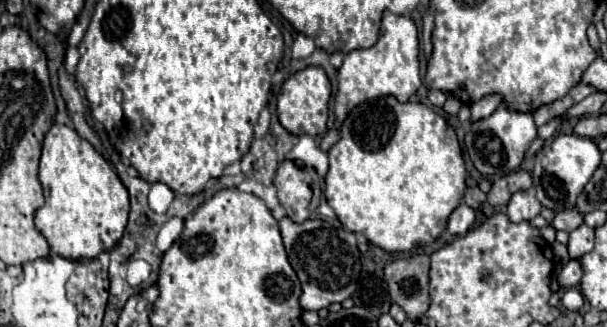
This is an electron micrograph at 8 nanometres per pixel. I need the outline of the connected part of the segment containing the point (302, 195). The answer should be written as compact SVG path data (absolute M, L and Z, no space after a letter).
M282 161L278 165L274 187L278 189L280 205L294 223L308 219L308 207L312 199L312 185L318 181L314 169L302 167L294 161Z

